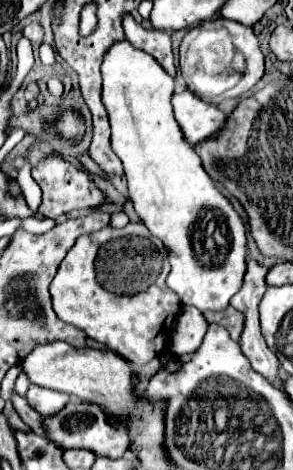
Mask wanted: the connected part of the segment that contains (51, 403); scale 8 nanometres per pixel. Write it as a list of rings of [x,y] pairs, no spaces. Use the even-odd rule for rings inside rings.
[[[30,387],[26,393],[26,401],[32,409],[36,409],[42,417],[54,415],[58,413],[68,401],[70,397],[64,393],[56,393],[56,391],[48,391],[44,387]]]

